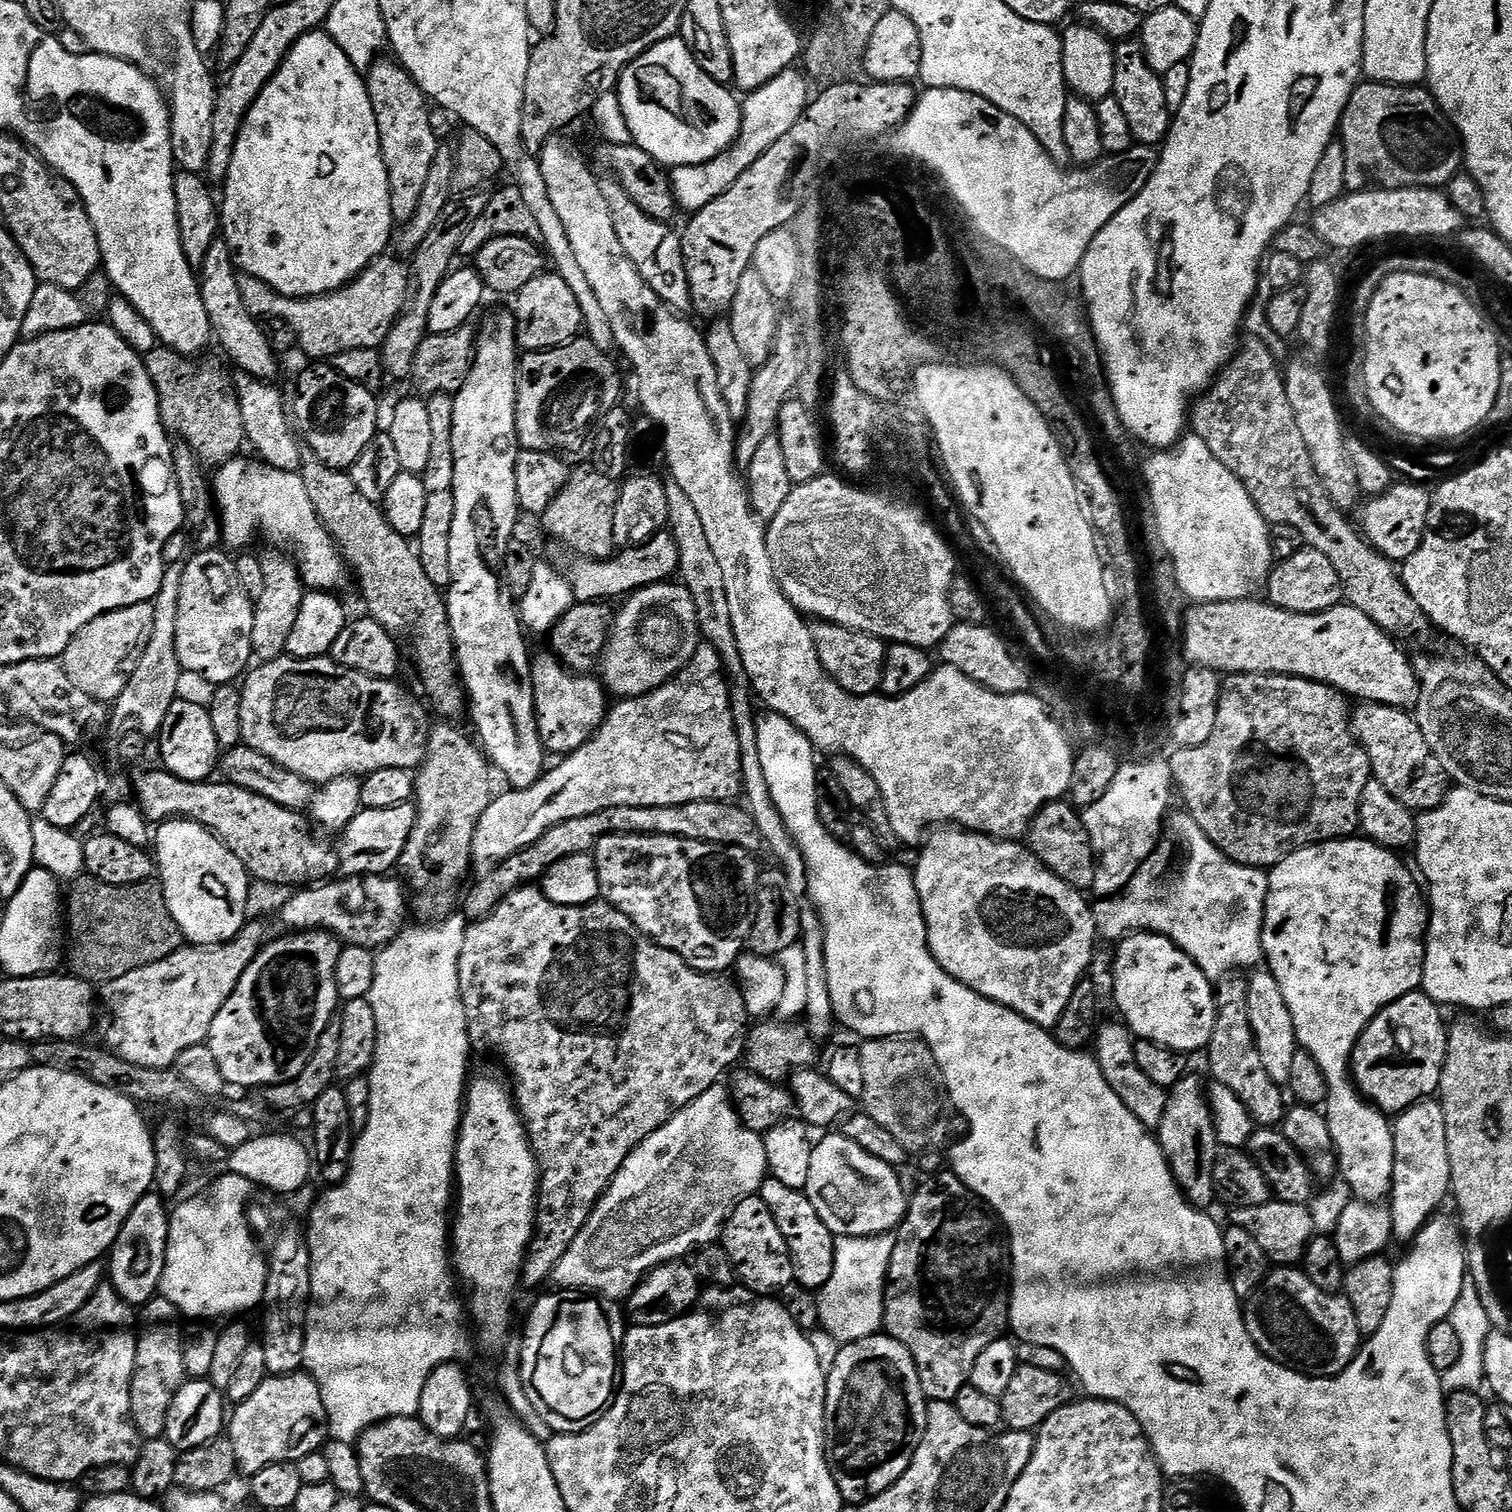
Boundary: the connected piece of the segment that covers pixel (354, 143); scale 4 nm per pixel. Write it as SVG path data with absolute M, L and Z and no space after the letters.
M317 30L307 32L298 38L280 68L270 78L270 82L258 94L250 106L244 124L236 139L236 145L230 158L228 177L222 182L224 188L224 204L222 200L222 236L228 241L228 249L232 251L232 259L243 275L253 276L266 282L284 296L303 298L306 296L321 296L333 292L348 284L363 272L364 267L377 256L385 255L384 248L393 243L394 221L390 210L390 186L388 171L382 162L380 139L378 138L378 118L374 118L374 106L370 106L370 94L361 69L352 65L350 58L342 54L342 46L334 42L327 31Z

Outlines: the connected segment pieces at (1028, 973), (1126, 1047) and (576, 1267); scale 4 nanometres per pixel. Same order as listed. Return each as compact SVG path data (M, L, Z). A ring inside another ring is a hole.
M944 826L933 831L923 841L920 850L920 861L914 864L914 875L918 886L918 898L922 902L928 945L938 966L942 966L946 974L950 974L978 995L1014 1010L1019 1016L1034 1022L1040 1028L1055 1029L1058 1018L1062 1018L1062 1010L1066 1010L1066 1002L1070 1002L1070 994L1074 994L1074 986L1078 986L1078 982L1085 979L1087 972L1084 971L1091 966L1092 951L1096 948L1096 942L1098 943L1092 904L1084 901L1085 893L1062 882L1062 878L1052 873L1023 843L1015 840L998 840L995 836L983 836L981 832L969 832L959 826Z
M1123 1022L1117 1024L1101 1023L1096 1029L1094 1037L1094 1055L1110 1090L1122 1098L1126 1110L1142 1122L1142 1126L1149 1130L1159 1129L1162 1117L1166 1114L1166 1102L1168 1101L1168 1089L1158 1086L1143 1070L1134 1059L1134 1046L1137 1037L1133 1036L1128 1025Z
M717 1086L706 1090L698 1098L694 1098L692 1104L679 1109L668 1121L666 1121L657 1132L650 1134L636 1149L622 1162L618 1174L608 1184L608 1188L600 1197L595 1210L590 1214L586 1226L570 1242L570 1250L562 1254L562 1262L554 1266L552 1271L551 1283L560 1290L587 1290L593 1294L606 1296L610 1300L617 1302L623 1301L629 1294L640 1285L640 1281L648 1275L652 1269L657 1268L659 1264L670 1264L687 1257L689 1253L700 1247L702 1244L714 1244L721 1239L724 1223L728 1220L728 1215L736 1208L739 1200L745 1200L748 1196L754 1196L759 1193L766 1177L769 1175L769 1169L766 1158L766 1146L764 1137L759 1132L750 1130L742 1122L739 1112L736 1111L735 1103L730 1095L729 1089L723 1086Z

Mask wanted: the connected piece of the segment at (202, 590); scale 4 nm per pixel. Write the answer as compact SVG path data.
M200 552L183 565L176 607L176 649L181 669L201 676L211 686L239 681L254 660L254 602L238 582L235 559L224 552Z

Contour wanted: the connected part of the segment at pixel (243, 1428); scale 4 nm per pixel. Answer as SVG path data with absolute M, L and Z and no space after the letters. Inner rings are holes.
M304 1370L290 1376L269 1376L258 1390L254 1390L254 1394L250 1394L250 1398L246 1398L246 1402L235 1405L234 1411L236 1413L233 1416L231 1413L227 1421L226 1435L234 1448L237 1469L245 1472L248 1478L271 1464L291 1464L306 1458L306 1454L319 1452L329 1439L328 1415L326 1406L322 1406L322 1394L314 1378Z

